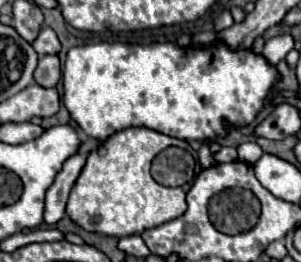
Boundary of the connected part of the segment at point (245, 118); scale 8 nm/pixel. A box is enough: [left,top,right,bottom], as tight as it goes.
[63,42,277,142]

